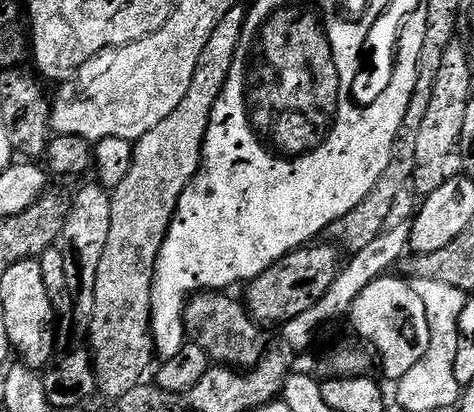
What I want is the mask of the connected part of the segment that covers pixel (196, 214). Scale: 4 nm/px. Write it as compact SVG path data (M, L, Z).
M414 66L414 76L390 76L386 86L381 87L381 92L390 96L389 89L392 96L376 102L370 110L354 110L354 102L344 102L344 112L340 112L340 128L336 128L336 136L328 140L328 148L320 148L316 156L308 156L308 160L300 160L296 164L273 160L256 142L250 142L250 150L228 150L244 146L216 146L226 144L226 138L206 132L200 171L180 196L176 218L170 222L154 270L152 347L159 359L161 356L168 362L175 361L176 355L186 347L184 308L189 297L205 290L228 290L231 284L250 282L274 266L274 262L278 262L286 253L315 241L319 232L327 233L337 220L350 214L350 210L354 210L354 206L358 206L358 202L362 202L362 198L374 190L376 183L390 168L392 151L400 137L400 128L418 82L419 69L420 66Z

